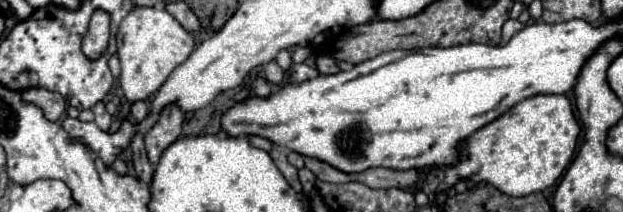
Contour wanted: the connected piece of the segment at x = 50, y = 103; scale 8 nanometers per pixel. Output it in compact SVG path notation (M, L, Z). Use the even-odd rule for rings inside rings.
M30 87L30 89L22 91L22 99L26 103L36 103L38 107L42 107L46 119L50 119L50 121L58 121L66 111L64 97L60 93L54 93L54 91L42 89L42 87Z

